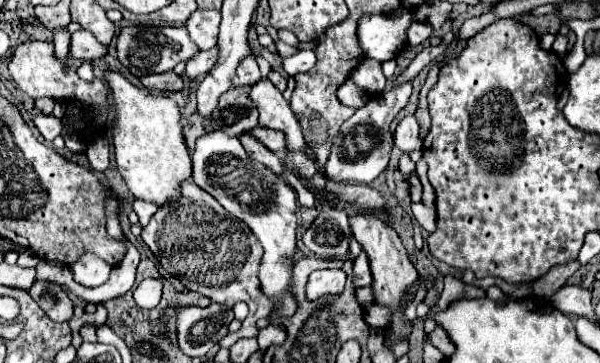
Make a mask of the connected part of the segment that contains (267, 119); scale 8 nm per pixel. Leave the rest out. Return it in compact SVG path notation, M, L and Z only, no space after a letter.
M261 80L251 88L251 100L259 108L259 124L285 134L287 150L305 152L309 158L315 158L309 146L305 144L297 118L291 114L289 102L269 80Z

